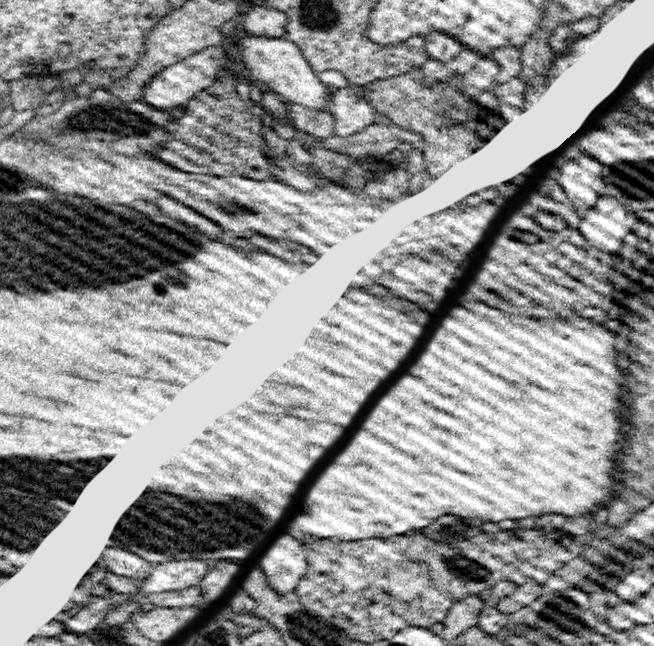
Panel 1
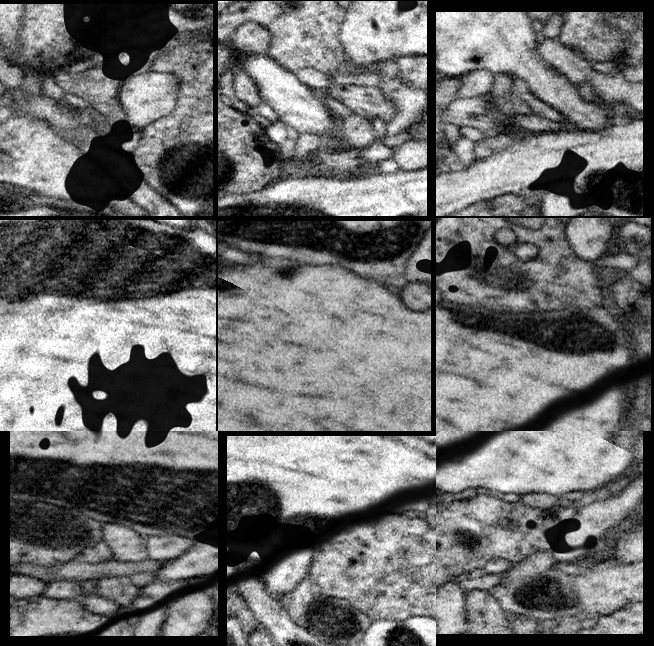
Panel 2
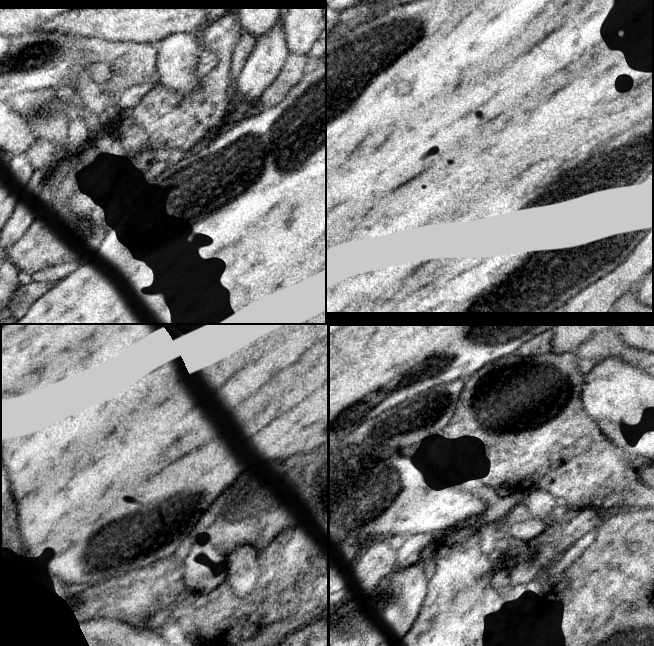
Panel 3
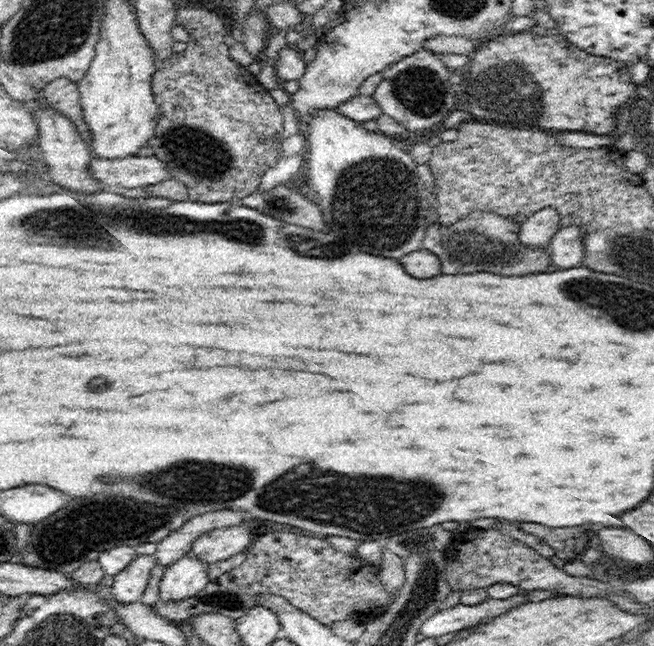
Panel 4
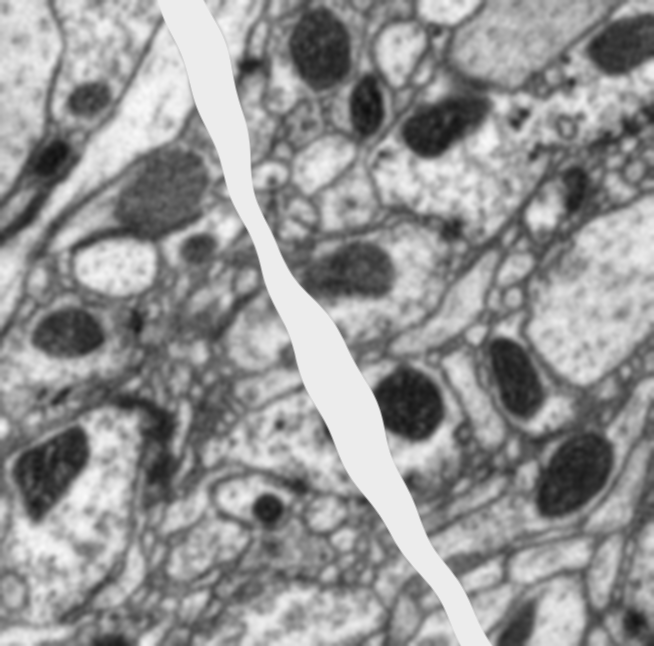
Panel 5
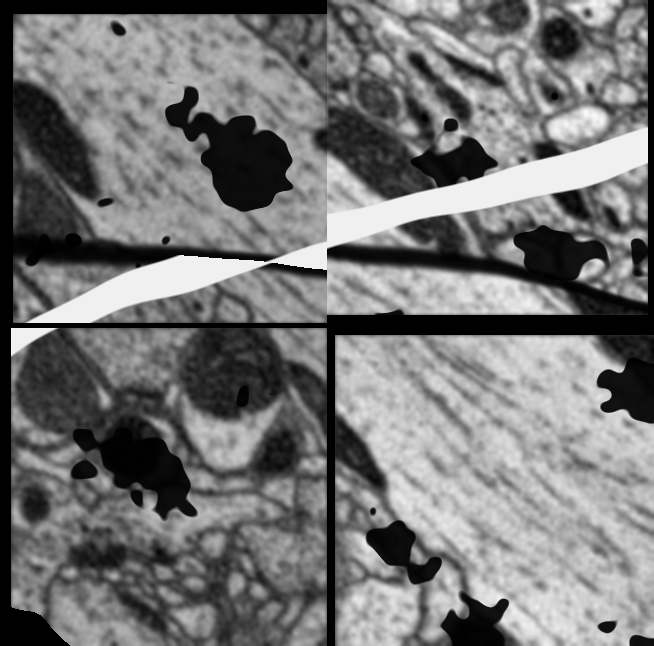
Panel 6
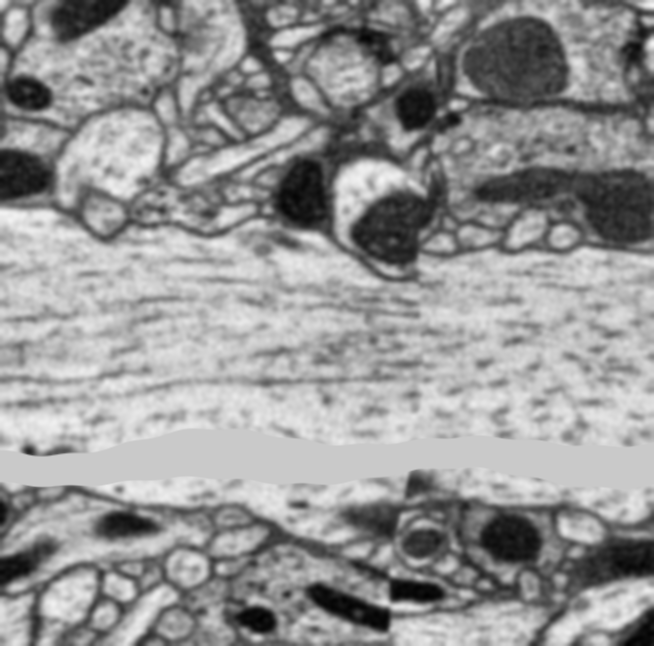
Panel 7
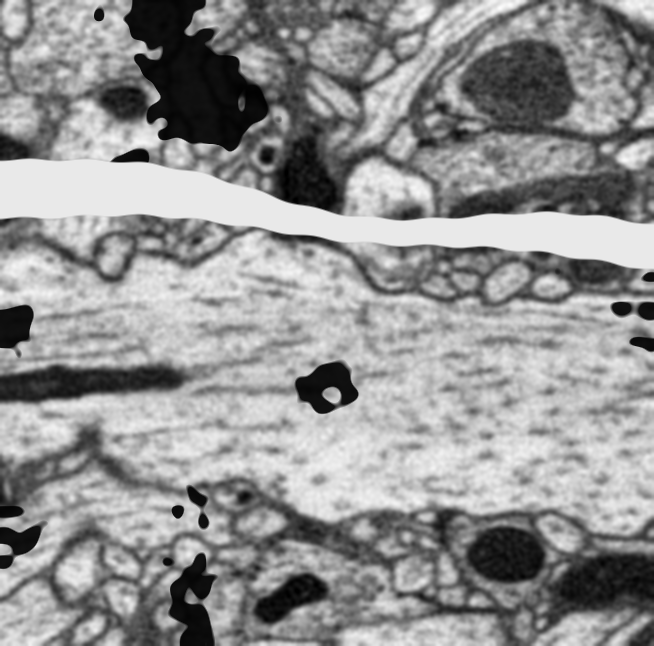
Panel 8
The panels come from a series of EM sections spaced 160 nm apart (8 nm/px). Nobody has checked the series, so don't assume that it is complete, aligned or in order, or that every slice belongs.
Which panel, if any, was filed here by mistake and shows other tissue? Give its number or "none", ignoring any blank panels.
5

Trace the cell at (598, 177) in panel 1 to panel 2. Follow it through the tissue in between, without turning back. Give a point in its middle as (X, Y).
(561, 203)

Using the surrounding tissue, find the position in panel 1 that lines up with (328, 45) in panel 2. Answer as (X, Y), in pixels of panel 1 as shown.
(346, 41)

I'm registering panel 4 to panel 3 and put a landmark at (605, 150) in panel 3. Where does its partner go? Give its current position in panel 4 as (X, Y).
(20, 257)

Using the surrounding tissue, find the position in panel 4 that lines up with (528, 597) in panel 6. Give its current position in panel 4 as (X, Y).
(28, 239)

